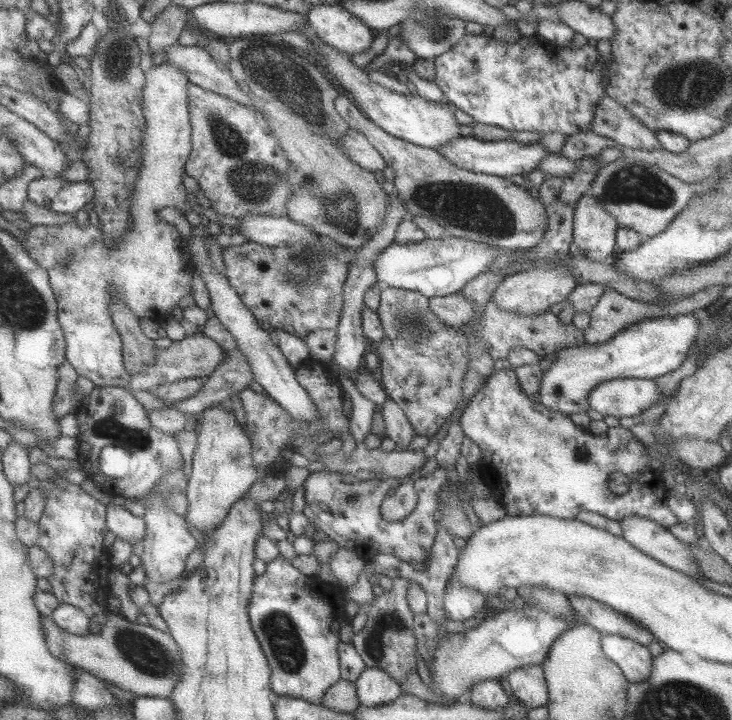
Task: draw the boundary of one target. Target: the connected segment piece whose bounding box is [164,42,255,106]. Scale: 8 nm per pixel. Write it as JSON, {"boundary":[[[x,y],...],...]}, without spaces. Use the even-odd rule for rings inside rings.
{"boundary":[[[179,42],[176,45],[167,48],[164,53],[166,53],[168,57],[166,63],[174,63],[176,66],[183,68],[194,84],[206,88],[210,92],[227,96],[246,106],[255,106],[253,98],[242,88],[242,86],[240,86],[241,82],[238,82],[238,79],[234,76],[230,66],[218,62],[206,47],[202,49],[201,47],[198,47],[198,45],[186,46]]]}

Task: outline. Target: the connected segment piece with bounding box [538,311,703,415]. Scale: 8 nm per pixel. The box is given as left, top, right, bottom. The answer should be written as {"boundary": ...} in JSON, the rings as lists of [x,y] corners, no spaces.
{"boundary":[[[703,311],[674,317],[649,317],[626,326],[626,328],[619,330],[612,339],[599,345],[584,344],[579,347],[560,349],[557,359],[551,364],[551,368],[544,372],[541,384],[538,386],[541,396],[540,402],[551,411],[558,411],[562,414],[586,413],[590,409],[587,396],[601,382],[618,378],[656,379],[658,376],[676,370],[684,362],[690,345],[699,333],[698,313],[703,313]]]}

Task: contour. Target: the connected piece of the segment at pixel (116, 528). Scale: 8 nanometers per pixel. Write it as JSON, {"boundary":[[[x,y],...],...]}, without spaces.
{"boundary":[[[110,504],[110,528],[120,538],[125,538],[134,544],[142,538],[146,539],[148,526],[146,517],[132,514],[124,506]]]}

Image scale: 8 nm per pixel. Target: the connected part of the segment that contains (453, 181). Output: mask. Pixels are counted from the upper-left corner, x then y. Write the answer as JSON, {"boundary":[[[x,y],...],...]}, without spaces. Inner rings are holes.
{"boundary":[[[346,93],[337,98],[337,109],[351,128],[366,135],[370,144],[395,170],[395,195],[406,205],[410,216],[436,220],[451,237],[490,244],[502,252],[522,252],[542,241],[548,231],[549,216],[528,190],[509,178],[459,169],[438,149],[396,138],[370,119]]]}

